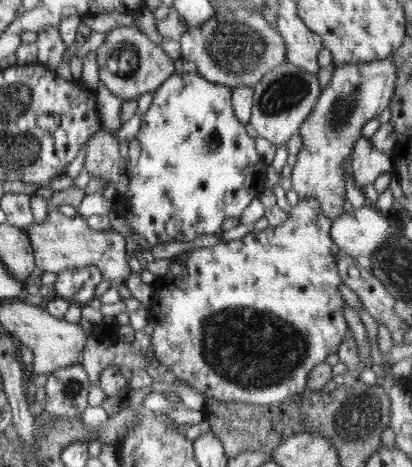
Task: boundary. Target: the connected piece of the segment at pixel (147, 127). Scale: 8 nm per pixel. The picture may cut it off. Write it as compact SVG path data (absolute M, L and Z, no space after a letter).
M197 71L180 72L173 74L170 78L167 78L153 94L153 99L148 111L143 114L140 130L135 136L140 141L141 153L138 159L138 163L133 168L128 170L128 178L130 179L130 186L126 193L122 194L122 200L120 200L120 206L118 212L120 215L126 216L126 211L130 207L135 212L134 219L128 219L130 226L136 232L135 240L142 246L142 248L151 248L158 244L171 244L174 240L180 240L180 242L192 242L198 236L202 234L216 234L222 223L227 218L239 218L244 212L244 208L250 204L254 198L258 198L265 190L267 166L263 162L263 158L258 154L255 147L255 139L251 138L246 131L246 125L242 124L235 115L231 96L233 89L226 85L213 83L206 80Z

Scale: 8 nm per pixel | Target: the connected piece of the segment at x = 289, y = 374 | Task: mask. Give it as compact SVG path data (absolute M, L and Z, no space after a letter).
M308 197L289 210L287 221L280 226L269 226L258 233L252 231L240 240L222 240L211 247L186 249L184 253L172 258L167 273L157 277L152 284L152 303L148 307L148 319L154 324L154 331L146 338L145 343L154 346L157 360L165 365L167 370L174 372L179 380L196 389L207 401L243 402L252 406L264 406L284 403L284 400L302 393L306 388L309 372L317 364L324 362L329 354L337 352L349 329L343 309L346 304L339 292L342 279L337 269L337 260L341 252L330 236L331 223L332 221L320 212L315 200Z

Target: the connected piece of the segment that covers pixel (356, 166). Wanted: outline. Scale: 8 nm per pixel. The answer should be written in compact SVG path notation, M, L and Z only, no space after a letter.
M361 136L355 142L349 172L355 180L356 187L364 190L367 184L375 184L379 176L392 171L390 154L375 149L370 138Z

